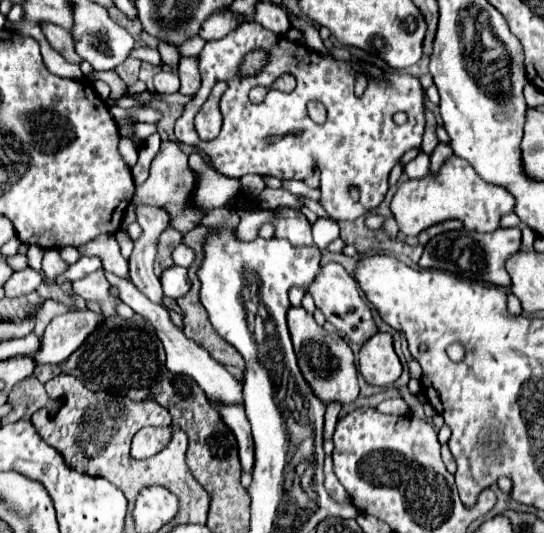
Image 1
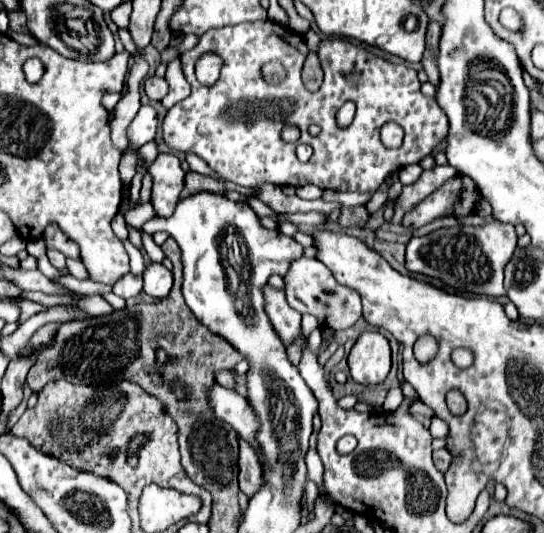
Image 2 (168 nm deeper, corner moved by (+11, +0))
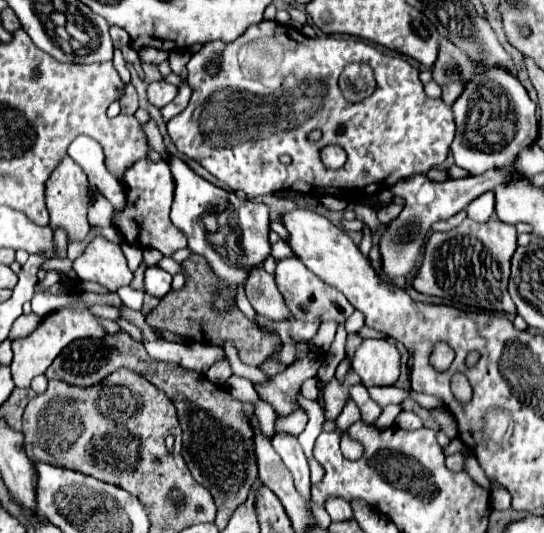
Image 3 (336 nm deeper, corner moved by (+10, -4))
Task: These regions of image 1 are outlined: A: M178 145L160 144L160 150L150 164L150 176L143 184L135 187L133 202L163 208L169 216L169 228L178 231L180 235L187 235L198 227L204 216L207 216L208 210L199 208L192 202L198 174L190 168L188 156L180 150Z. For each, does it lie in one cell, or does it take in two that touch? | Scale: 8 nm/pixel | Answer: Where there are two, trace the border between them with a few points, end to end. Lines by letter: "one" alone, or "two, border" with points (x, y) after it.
A: one

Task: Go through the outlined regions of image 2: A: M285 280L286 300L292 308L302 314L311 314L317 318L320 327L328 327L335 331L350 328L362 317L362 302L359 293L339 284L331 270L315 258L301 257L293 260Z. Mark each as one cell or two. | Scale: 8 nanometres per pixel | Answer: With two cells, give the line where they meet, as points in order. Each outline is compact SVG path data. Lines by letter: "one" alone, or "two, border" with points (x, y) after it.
A: one

